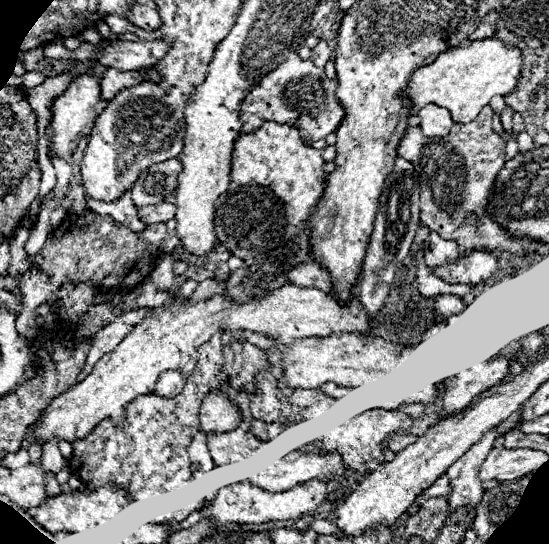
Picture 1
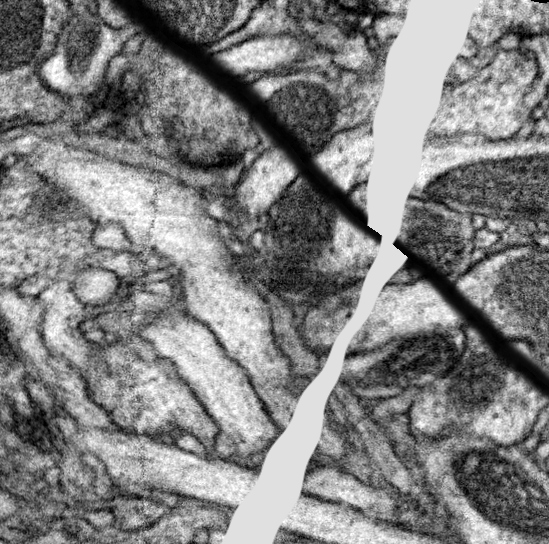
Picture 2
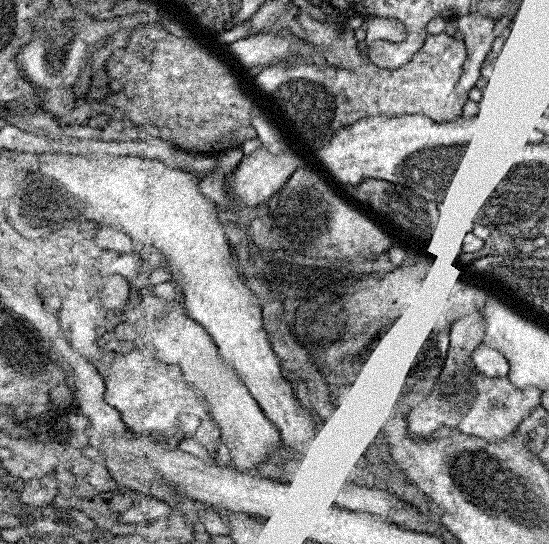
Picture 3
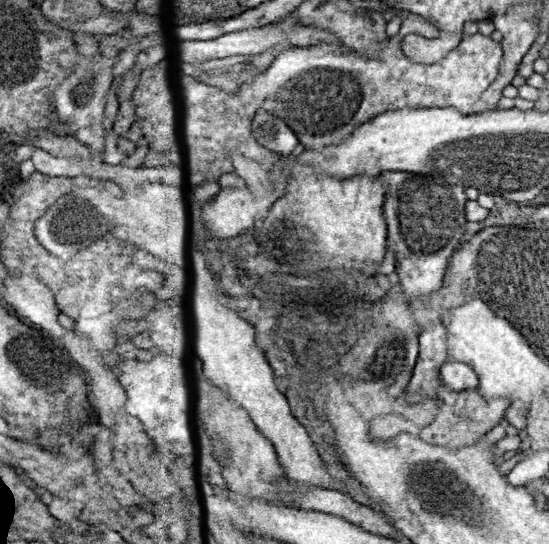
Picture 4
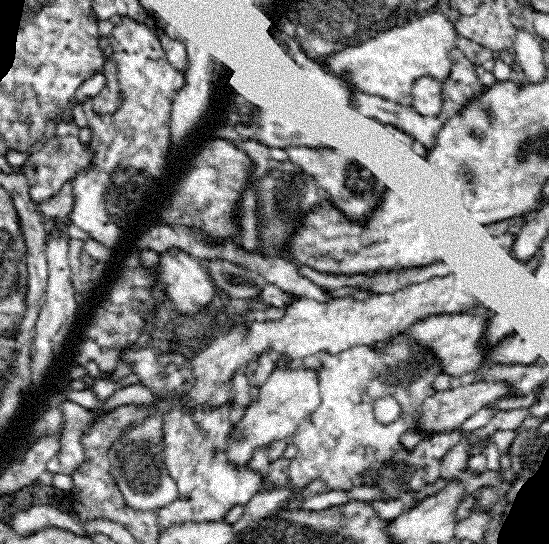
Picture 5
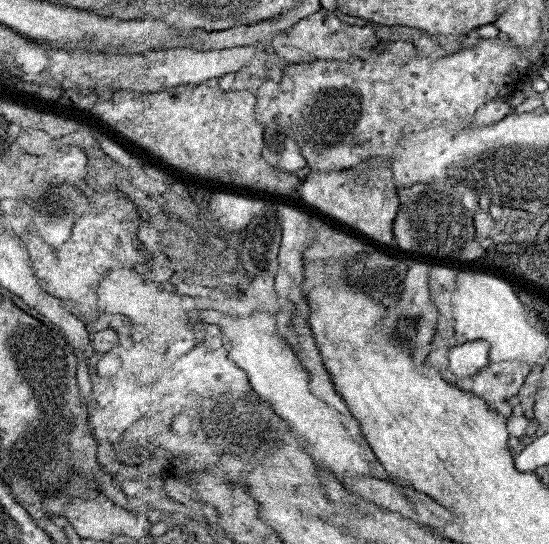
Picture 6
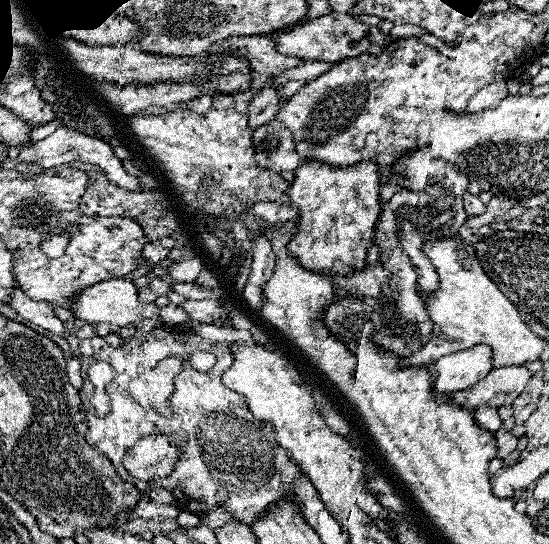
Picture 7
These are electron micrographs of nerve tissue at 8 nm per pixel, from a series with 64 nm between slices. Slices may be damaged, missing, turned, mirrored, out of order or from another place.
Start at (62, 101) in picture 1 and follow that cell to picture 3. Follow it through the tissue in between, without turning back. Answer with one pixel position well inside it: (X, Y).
(254, 50)

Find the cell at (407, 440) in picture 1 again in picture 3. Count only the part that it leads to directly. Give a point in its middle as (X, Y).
(190, 446)

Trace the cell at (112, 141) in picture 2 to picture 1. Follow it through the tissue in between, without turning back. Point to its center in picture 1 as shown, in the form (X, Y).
(109, 337)

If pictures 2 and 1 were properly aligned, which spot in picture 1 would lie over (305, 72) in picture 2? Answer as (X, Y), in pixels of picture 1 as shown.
(111, 97)

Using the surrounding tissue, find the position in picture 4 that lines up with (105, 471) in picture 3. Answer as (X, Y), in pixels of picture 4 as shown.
(129, 484)

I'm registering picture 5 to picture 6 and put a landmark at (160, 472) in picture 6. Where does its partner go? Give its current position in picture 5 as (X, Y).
(424, 444)

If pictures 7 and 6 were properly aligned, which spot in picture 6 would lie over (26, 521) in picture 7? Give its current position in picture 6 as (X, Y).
(17, 515)

